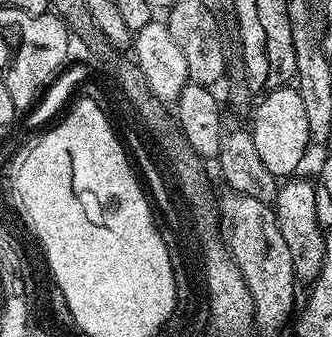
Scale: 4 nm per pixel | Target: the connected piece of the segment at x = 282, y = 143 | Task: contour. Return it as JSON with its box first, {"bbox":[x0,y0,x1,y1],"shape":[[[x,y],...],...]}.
{"bbox":[249,85,312,177],"shape":[[[295,85],[275,88],[260,98],[255,107],[255,120],[251,123],[249,137],[261,156],[265,169],[277,177],[291,177],[300,170],[301,157],[305,147],[312,141],[309,131],[309,118],[305,113],[305,104]]]}

